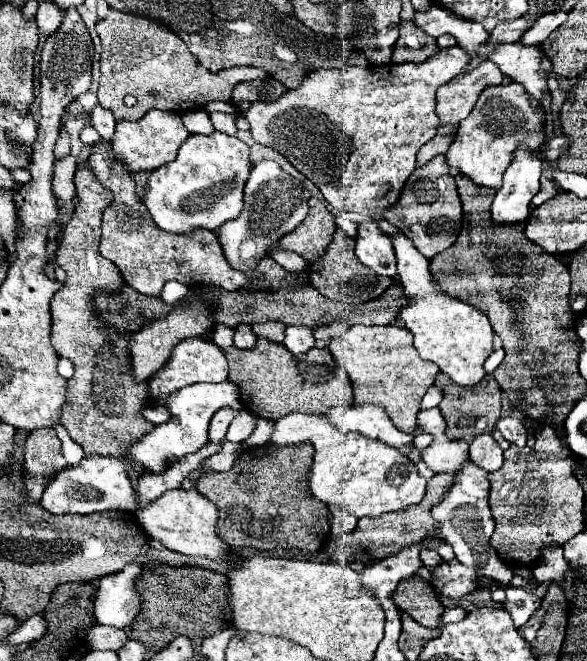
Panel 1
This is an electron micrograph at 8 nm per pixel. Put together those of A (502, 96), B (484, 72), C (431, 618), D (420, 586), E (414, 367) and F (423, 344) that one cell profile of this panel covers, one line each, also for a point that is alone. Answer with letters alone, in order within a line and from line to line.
A
B
C D
E
F

